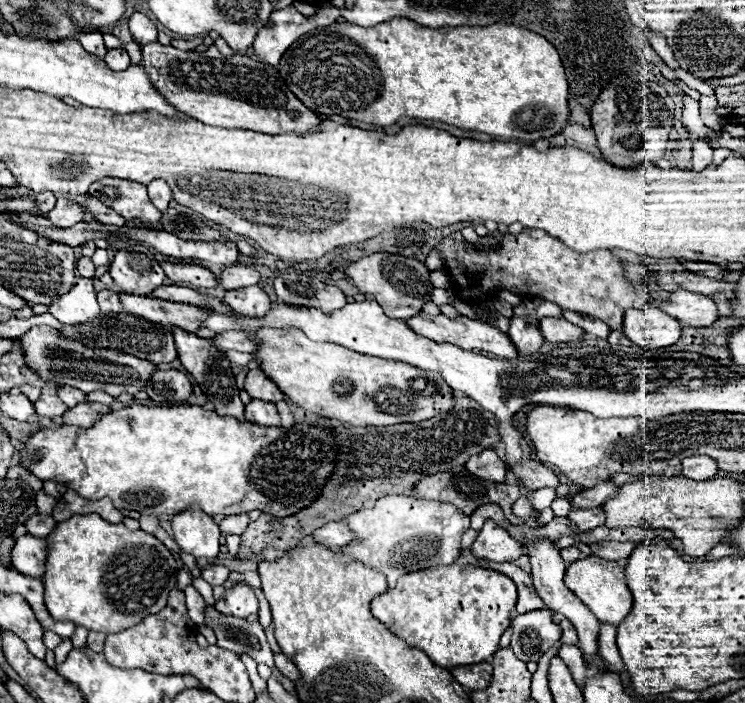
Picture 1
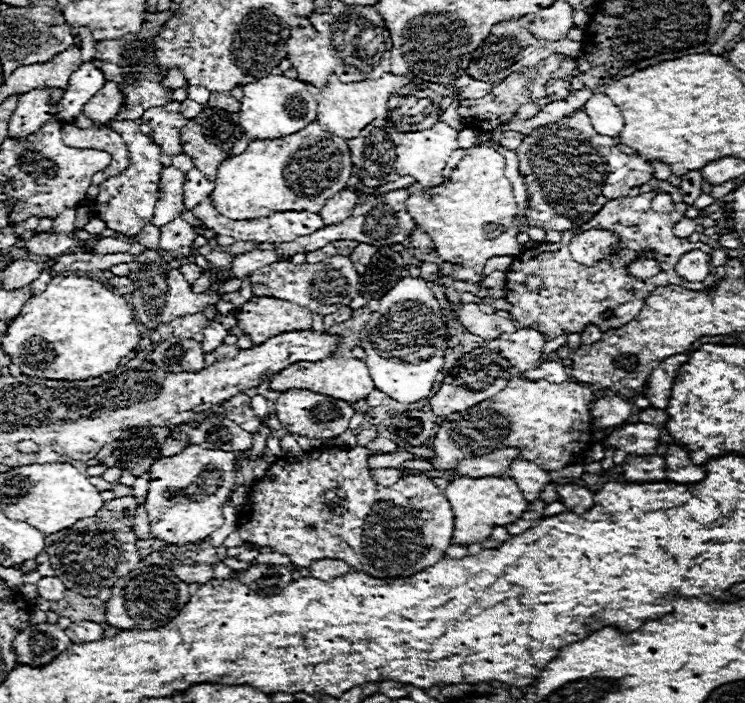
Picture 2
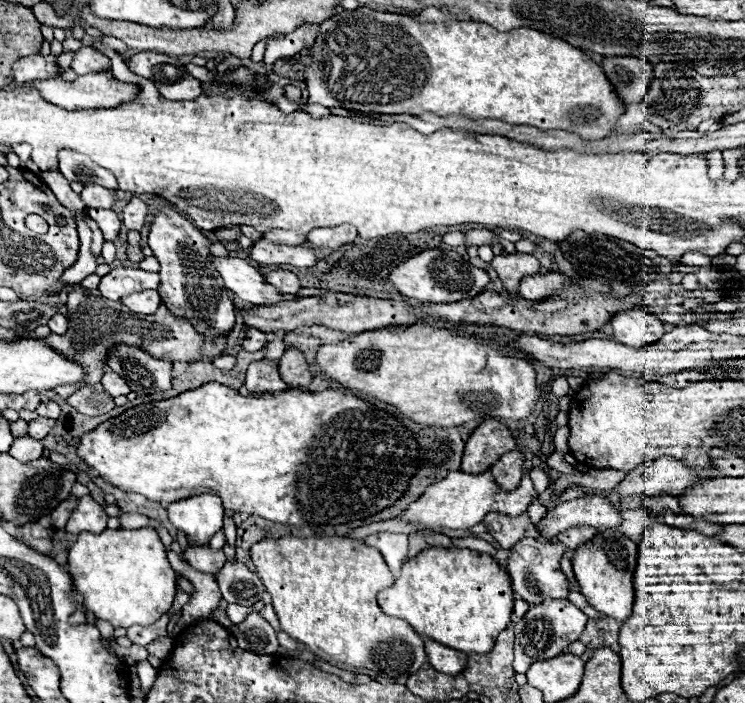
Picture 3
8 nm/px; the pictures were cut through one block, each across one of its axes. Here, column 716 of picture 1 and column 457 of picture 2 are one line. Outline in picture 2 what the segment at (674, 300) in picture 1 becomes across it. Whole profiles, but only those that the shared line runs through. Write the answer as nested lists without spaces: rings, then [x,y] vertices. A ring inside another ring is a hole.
[[[464,304],[458,310],[454,310],[456,320],[460,320],[468,332],[484,338],[484,340],[494,340],[500,334],[508,330],[516,330],[512,320],[500,318],[496,314],[484,314],[480,312],[478,304]]]

